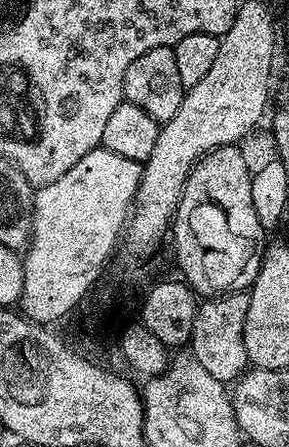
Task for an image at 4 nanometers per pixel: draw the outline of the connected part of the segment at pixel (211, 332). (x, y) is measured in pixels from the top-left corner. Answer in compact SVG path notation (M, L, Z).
M247 292L226 293L223 297L210 297L201 300L196 306L194 331L190 342L191 356L206 367L209 375L225 383L237 380L249 368L246 355L246 311L250 311L250 299Z

